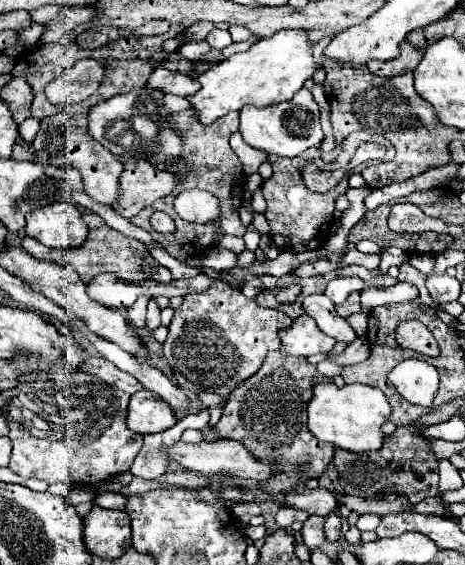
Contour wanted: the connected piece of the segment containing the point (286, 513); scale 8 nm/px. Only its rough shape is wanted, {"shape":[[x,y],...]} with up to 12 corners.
{"shape":[[281,506],[275,514],[279,528],[305,522],[311,514],[301,508]]}

